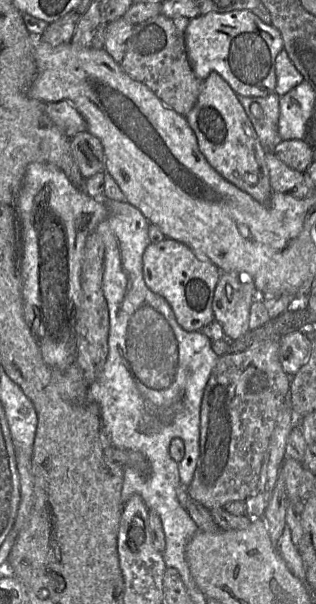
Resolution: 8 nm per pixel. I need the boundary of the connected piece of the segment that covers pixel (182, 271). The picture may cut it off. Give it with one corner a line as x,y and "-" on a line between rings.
168,237
158,243
149,243
143,253
142,264
143,279
147,287
168,302
178,324
185,331
200,331
205,325
214,321
212,302
214,290
221,274
215,264
199,256
182,242

